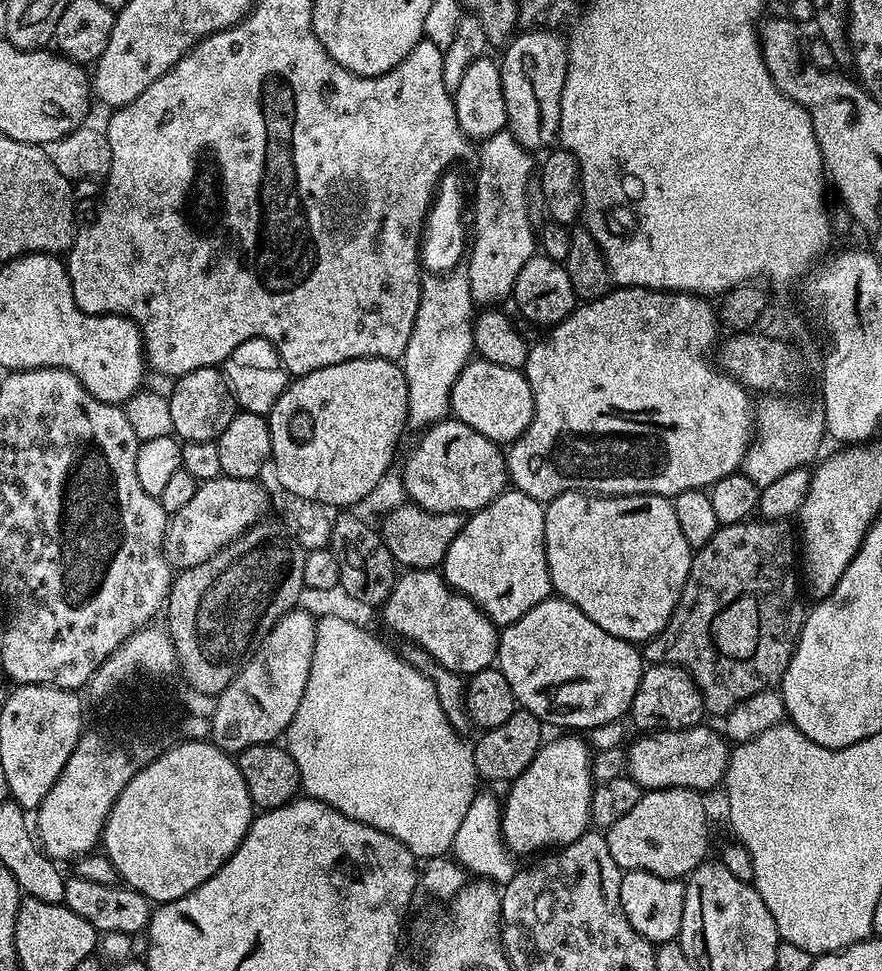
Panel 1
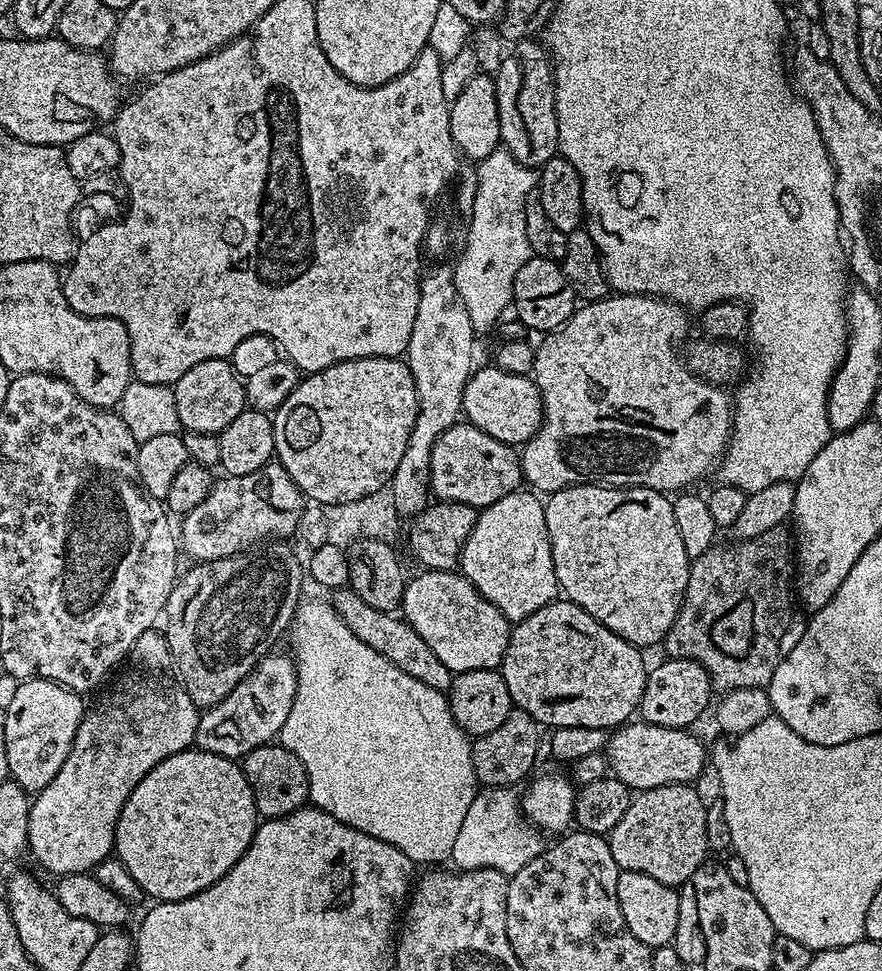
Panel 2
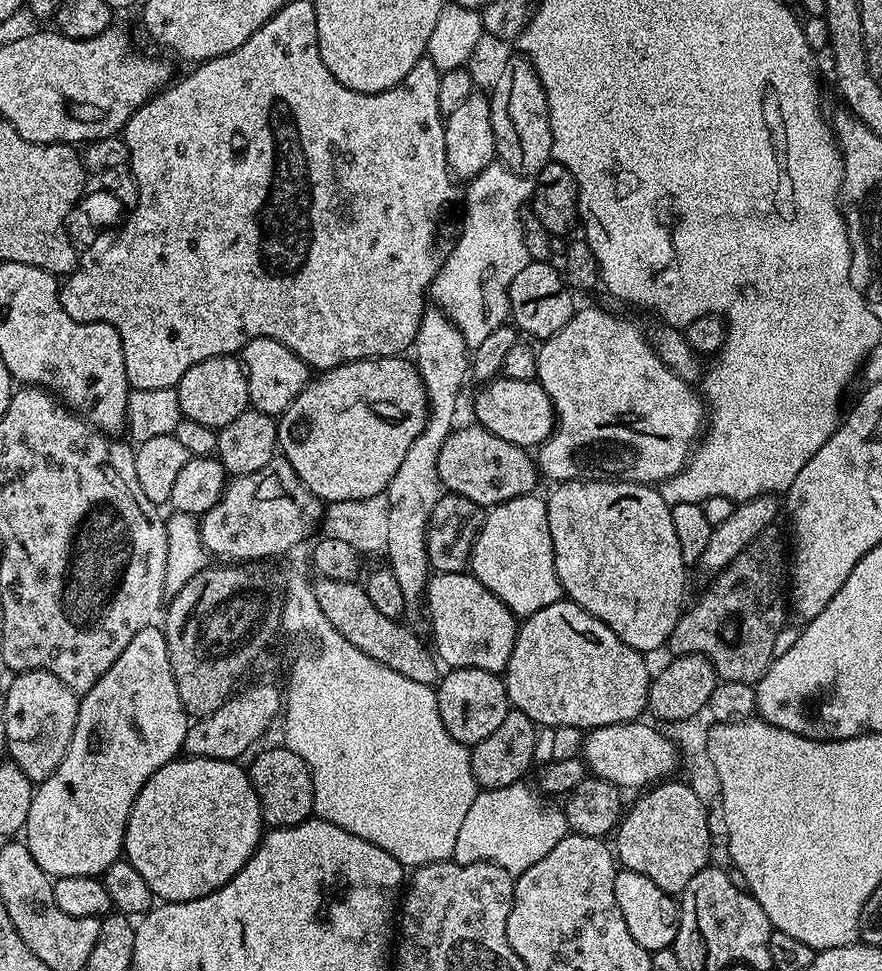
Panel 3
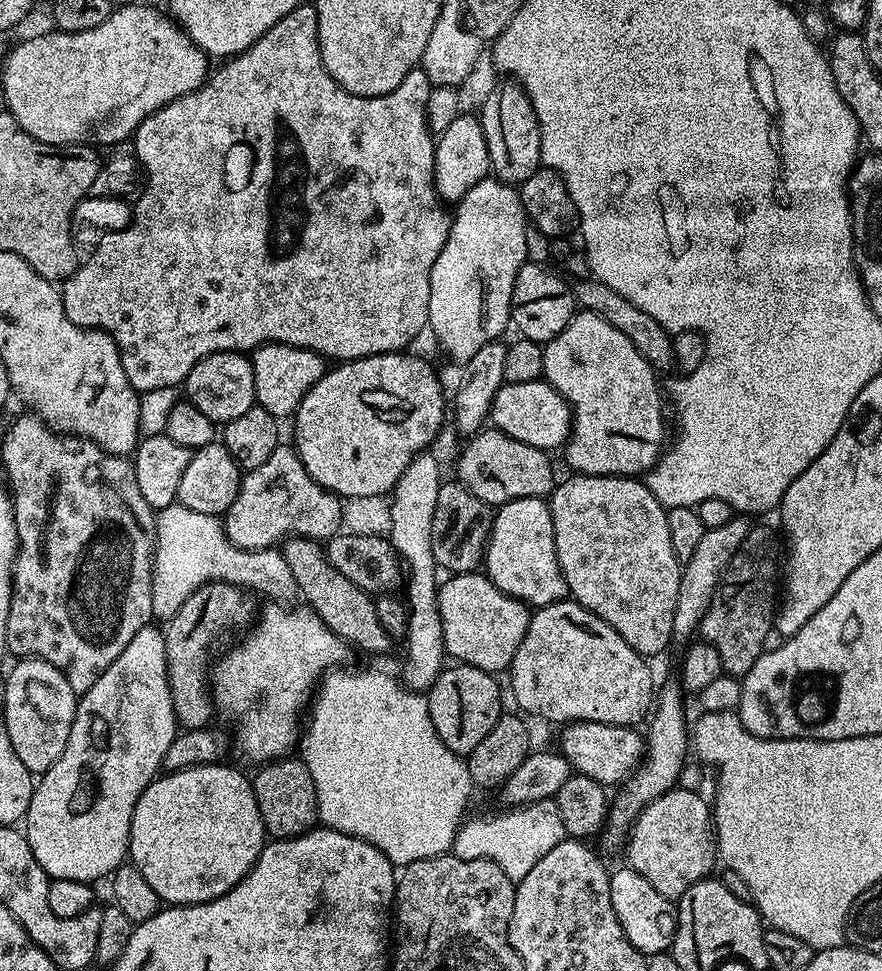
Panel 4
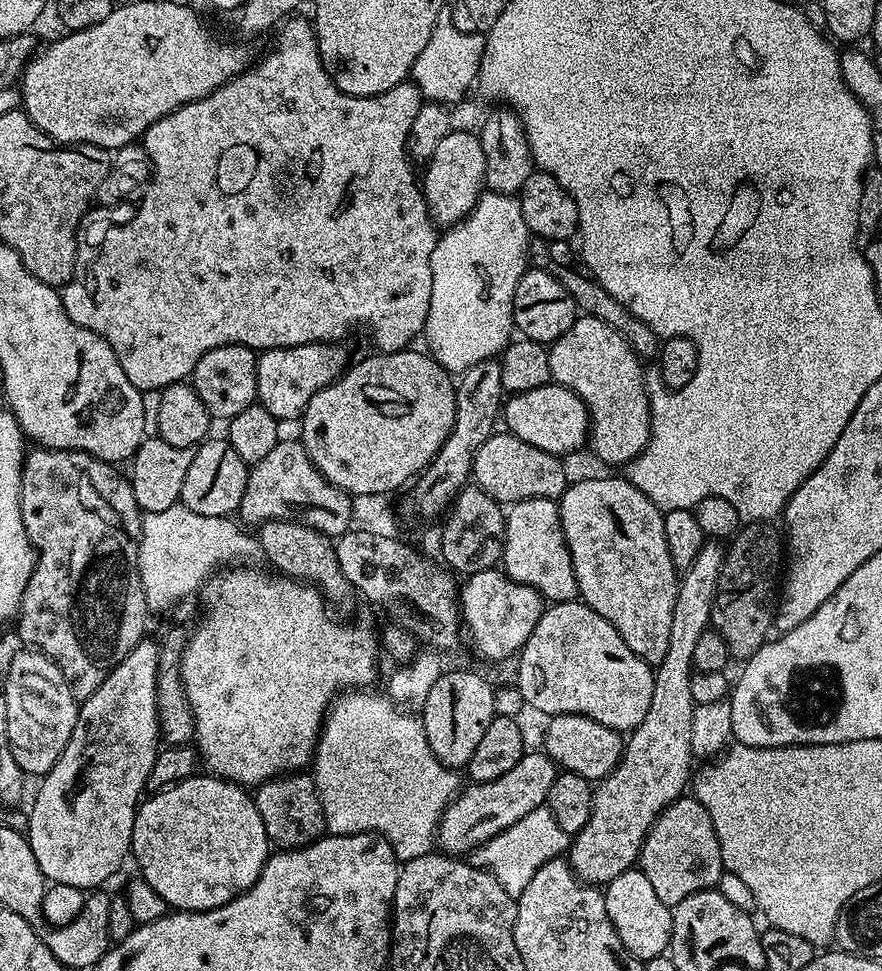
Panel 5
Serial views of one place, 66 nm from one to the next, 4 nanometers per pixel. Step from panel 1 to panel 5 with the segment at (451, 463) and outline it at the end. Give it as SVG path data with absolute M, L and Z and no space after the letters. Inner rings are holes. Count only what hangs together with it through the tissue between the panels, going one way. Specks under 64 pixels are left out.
M500 430L486 442L482 442L478 454L474 454L471 479L475 487L481 488L490 499L501 506L511 506L530 498L559 501L560 495L567 490L570 483L570 476L564 473L564 463L561 457L550 454L546 450L538 450L538 446L530 446L530 442L522 442L522 438L512 435L507 430Z

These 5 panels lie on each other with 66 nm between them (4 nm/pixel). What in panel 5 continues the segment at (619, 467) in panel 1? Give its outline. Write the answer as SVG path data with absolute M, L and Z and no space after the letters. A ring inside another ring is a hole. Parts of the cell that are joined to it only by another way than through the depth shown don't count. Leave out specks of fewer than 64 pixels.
M577 315L576 320L548 348L552 380L568 388L588 408L590 449L604 464L627 466L643 452L652 436L653 405L648 405L648 388L640 369L640 356L618 330L598 318Z

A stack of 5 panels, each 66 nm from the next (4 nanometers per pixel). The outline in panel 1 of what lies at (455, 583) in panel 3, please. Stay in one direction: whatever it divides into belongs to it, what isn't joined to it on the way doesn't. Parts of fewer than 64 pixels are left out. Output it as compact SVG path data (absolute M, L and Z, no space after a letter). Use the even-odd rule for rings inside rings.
M408 570L397 579L390 598L382 605L384 624L400 636L409 636L411 643L433 656L446 670L454 670L469 678L496 664L496 648L500 644L497 625L468 596L454 591L436 570Z

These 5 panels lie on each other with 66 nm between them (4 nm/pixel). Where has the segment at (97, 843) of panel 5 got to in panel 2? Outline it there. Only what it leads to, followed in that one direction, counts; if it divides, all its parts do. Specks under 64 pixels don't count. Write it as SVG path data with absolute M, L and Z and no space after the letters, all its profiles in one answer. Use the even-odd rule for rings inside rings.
M156 628L146 630L146 634L142 634L142 638L138 638L138 642L134 642L130 656L133 661L136 659L141 664L140 673L137 674L136 681L133 684L126 685L121 692L116 692L113 696L106 697L97 708L89 707L85 711L84 716L80 719L78 734L74 734L74 742L70 746L70 754L66 754L66 762L62 762L62 770L58 770L58 774L54 774L54 778L42 791L35 793L32 800L30 830L28 831L28 852L46 871L56 872L55 875L57 877L74 874L75 872L91 873L107 856L113 855L116 847L116 823L120 817L122 806L126 806L126 798L130 798L134 786L138 786L138 782L142 782L142 778L146 778L146 774L150 774L150 770L154 770L154 766L158 766L158 762L162 762L179 752L191 749L196 742L196 731L198 730L201 709L197 708L196 703L190 698L190 694L186 694L186 690L180 687L177 677L171 671L168 671L168 673L160 669L163 664L168 666L172 663L172 655L168 649L168 639L164 637L163 631Z

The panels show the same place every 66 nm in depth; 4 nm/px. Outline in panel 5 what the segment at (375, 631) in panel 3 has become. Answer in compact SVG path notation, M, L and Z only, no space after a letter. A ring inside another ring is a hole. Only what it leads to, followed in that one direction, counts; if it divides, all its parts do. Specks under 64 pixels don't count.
M267 520L259 525L258 539L263 557L272 562L271 567L277 573L311 584L321 592L333 609L351 606L354 589L346 574L342 574L342 566L338 566L338 554L333 537L305 524L299 524L296 520Z

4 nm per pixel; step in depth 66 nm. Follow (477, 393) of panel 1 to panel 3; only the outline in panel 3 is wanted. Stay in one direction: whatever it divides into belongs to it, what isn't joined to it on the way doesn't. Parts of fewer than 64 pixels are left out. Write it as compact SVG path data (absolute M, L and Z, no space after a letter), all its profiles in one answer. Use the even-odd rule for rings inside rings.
M501 375L491 381L476 396L476 420L481 428L506 438L518 446L532 450L547 440L556 427L556 413L552 411L552 399L536 380L515 380Z

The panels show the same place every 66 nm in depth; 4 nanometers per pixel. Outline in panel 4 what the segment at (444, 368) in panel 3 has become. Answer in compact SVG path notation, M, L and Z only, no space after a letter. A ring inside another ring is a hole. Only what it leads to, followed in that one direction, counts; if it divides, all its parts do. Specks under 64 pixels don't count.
M424 451L411 460L392 491L391 530L388 539L403 562L406 571L405 603L408 605L408 653L404 656L404 669L398 672L405 688L427 693L446 664L442 620L437 608L439 592L438 565L433 552L434 506L442 487L440 468L431 451Z

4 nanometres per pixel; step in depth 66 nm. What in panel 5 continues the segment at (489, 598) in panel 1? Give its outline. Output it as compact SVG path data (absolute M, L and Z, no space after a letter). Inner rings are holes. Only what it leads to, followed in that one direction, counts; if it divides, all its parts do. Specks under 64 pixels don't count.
M530 498L513 504L507 509L504 521L502 571L515 583L532 587L545 601L564 604L567 600L575 600L579 597L580 591L578 590L578 582L574 578L570 550L566 546L566 538L562 534L560 505L557 501L546 498Z

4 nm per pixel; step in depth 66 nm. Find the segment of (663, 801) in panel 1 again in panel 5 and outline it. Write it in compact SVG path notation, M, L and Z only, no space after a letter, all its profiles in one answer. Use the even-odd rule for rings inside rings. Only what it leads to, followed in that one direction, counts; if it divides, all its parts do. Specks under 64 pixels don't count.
M685 794L671 804L653 823L648 831L648 837L640 851L638 861L640 871L646 874L650 886L658 893L658 898L669 906L682 902L682 898L690 898L690 894L707 892L715 889L720 882L720 876L724 872L722 862L722 850L718 846L718 838L714 834L714 822L710 822L710 814L706 814L706 806L698 802L695 795Z

